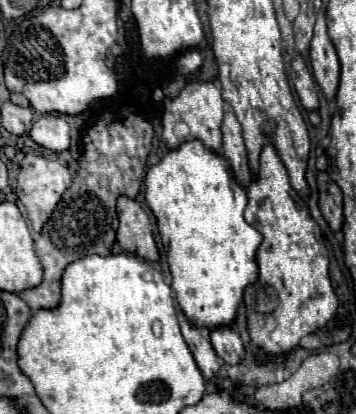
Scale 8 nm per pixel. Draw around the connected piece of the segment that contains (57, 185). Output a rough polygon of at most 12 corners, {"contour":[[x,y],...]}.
{"contour":[[26,155],[16,193],[34,231],[72,183],[62,161]]}

